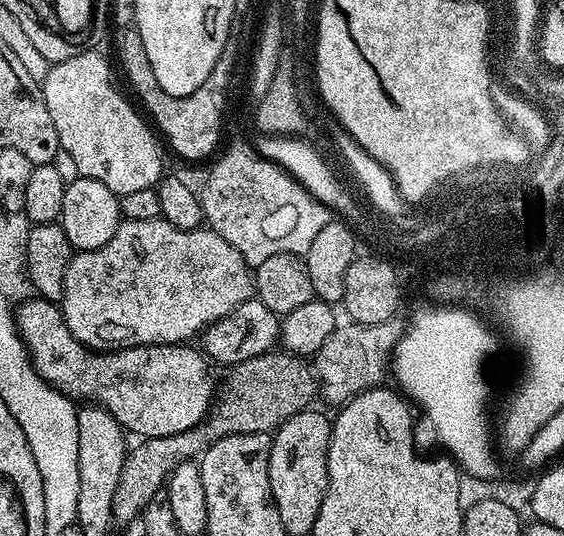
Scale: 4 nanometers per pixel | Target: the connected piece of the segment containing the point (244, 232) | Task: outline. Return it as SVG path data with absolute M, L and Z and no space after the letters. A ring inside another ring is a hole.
M233 150L217 155L218 163L209 167L206 186L201 192L202 213L209 229L216 231L240 256L246 265L259 266L268 256L305 255L312 240L332 221L331 211L313 198L281 166L251 150Z

